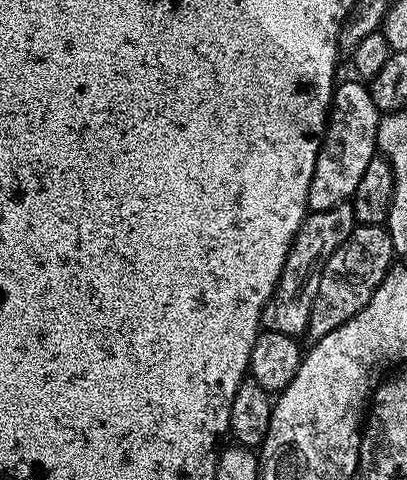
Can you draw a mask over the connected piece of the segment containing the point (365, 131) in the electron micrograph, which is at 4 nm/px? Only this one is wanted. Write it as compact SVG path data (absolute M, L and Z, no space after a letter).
M352 79L337 82L332 93L328 130L324 133L324 144L320 147L314 177L310 181L309 212L325 211L339 203L349 202L358 189L358 181L362 181L362 173L366 173L366 165L378 155L376 138L382 112L374 105L374 97L370 97L367 86Z

